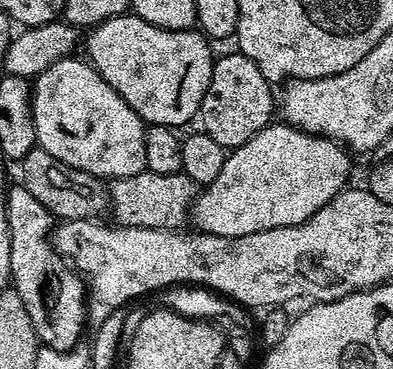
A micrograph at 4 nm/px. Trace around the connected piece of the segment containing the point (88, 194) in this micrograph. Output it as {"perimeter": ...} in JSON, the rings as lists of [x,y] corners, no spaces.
{"perimeter":[[[39,146],[32,148],[26,158],[18,162],[20,168],[19,183],[24,185],[46,210],[57,221],[65,220],[96,220],[109,211],[108,192],[101,177],[91,176],[89,172],[78,170],[74,166],[66,166],[66,162],[58,162],[54,154],[46,154]]]}

